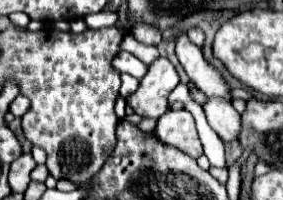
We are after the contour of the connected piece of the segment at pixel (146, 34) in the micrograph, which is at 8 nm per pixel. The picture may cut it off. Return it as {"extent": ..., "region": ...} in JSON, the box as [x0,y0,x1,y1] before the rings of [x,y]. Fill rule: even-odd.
{"extent":[132,24,162,46],"region":[[[136,24],[132,30],[132,36],[146,46],[158,46],[162,40],[162,32],[158,28],[152,28],[146,24]]]}

